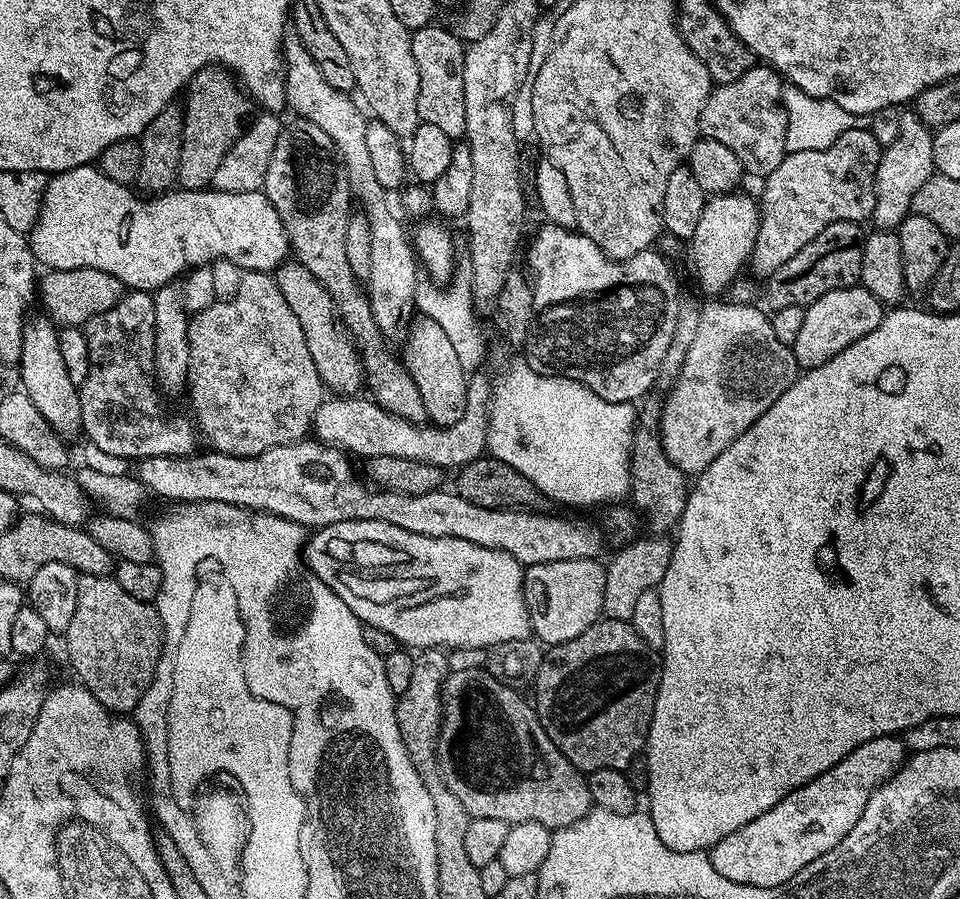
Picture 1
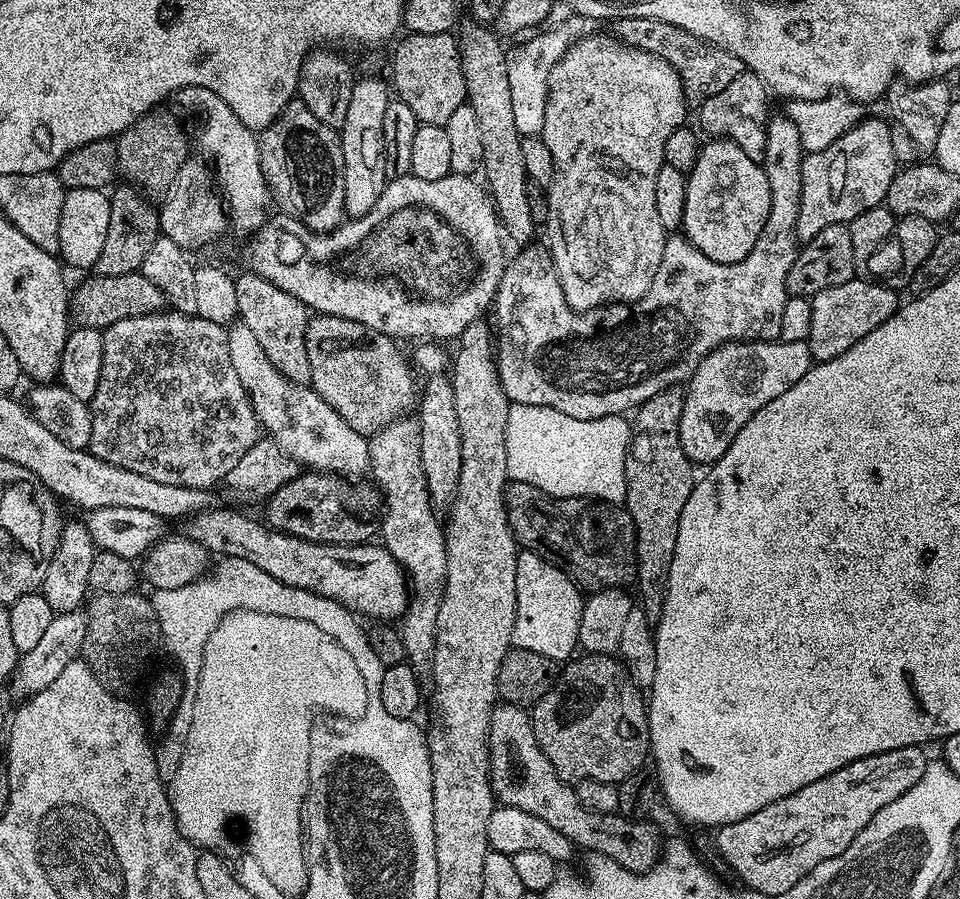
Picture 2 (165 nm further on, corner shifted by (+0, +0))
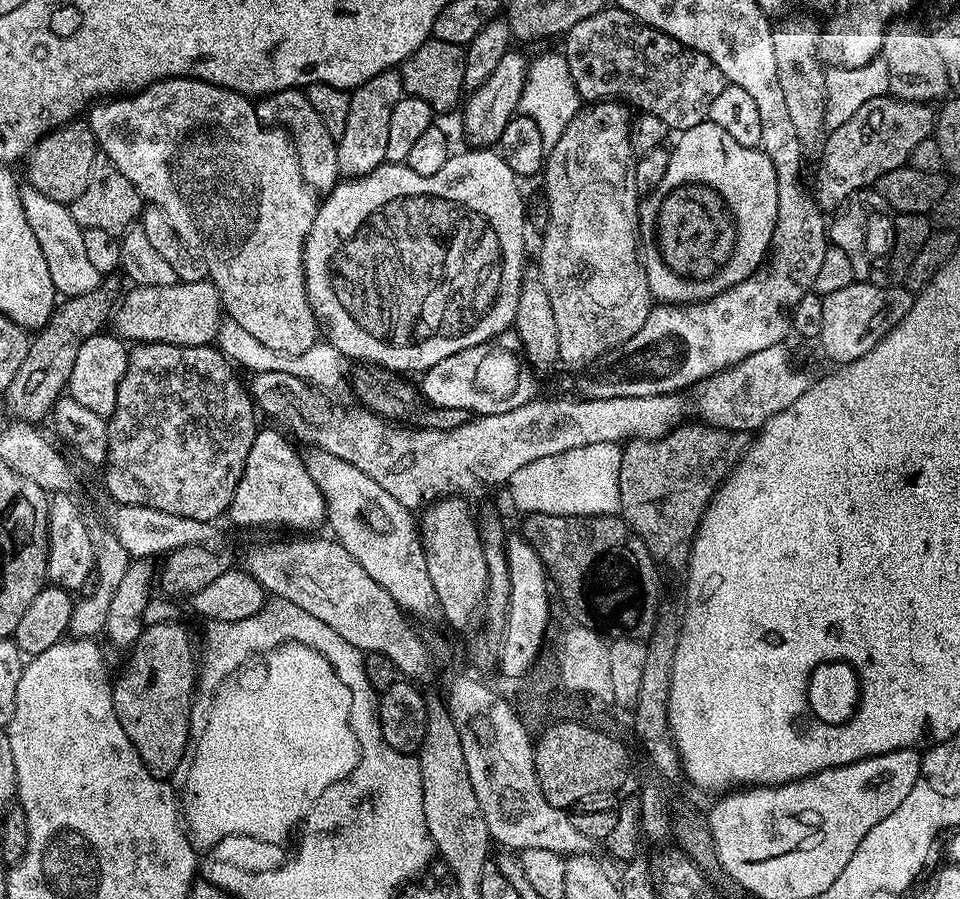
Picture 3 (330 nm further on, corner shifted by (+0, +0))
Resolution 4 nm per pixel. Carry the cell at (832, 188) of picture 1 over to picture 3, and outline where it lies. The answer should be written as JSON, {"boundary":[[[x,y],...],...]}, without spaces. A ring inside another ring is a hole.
{"boundary":[[[891,94],[870,98],[870,102],[858,106],[854,118],[827,133],[818,156],[820,169],[816,172],[816,188],[814,184],[816,203],[825,213],[835,213],[855,192],[873,187],[882,174],[905,167],[918,142],[935,133],[937,115],[932,104],[899,100]]]}

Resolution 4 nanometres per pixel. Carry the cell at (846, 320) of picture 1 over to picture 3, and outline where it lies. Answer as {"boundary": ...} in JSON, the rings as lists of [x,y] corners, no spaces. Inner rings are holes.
{"boundary":[[[853,282],[842,290],[834,290],[834,294],[824,297],[822,302],[822,334],[818,341],[818,347],[833,360],[833,365],[849,364],[862,354],[870,354],[874,346],[910,310],[914,296],[907,288],[879,288],[876,284],[864,284],[868,282]]]}

